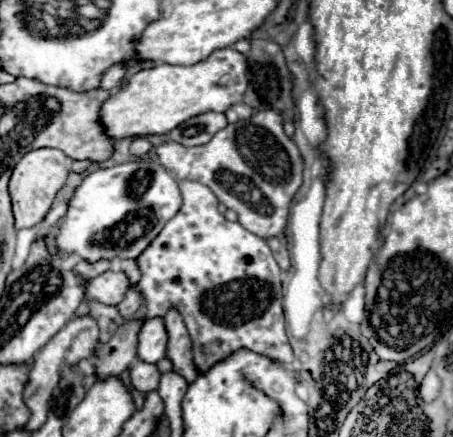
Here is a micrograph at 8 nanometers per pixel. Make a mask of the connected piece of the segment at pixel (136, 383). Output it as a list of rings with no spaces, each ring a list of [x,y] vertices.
[[[136,362],[130,368],[130,382],[134,386],[134,390],[138,392],[150,392],[158,388],[158,380],[160,380],[160,372],[154,364],[146,364],[146,362]]]

